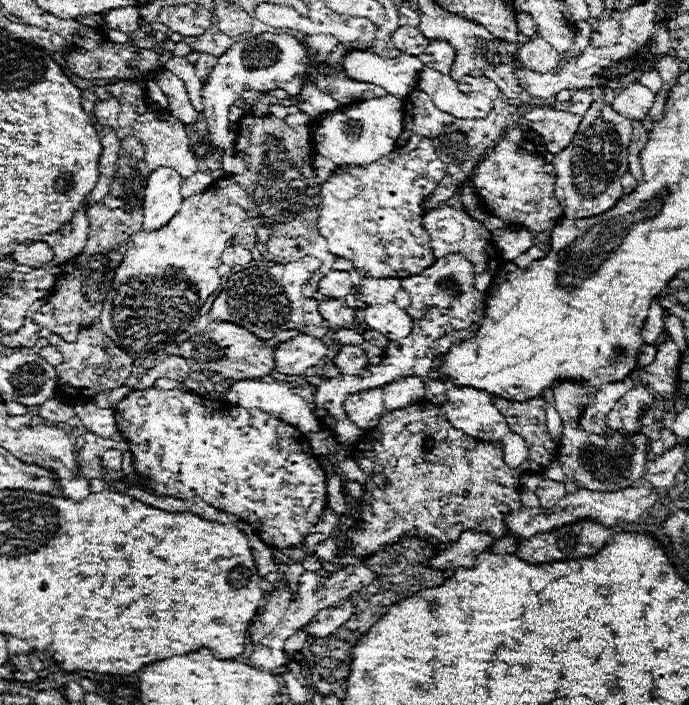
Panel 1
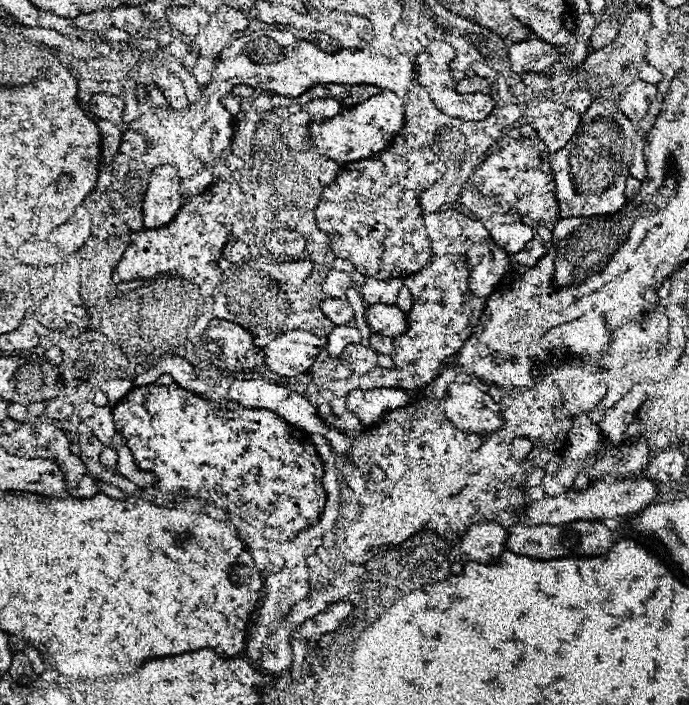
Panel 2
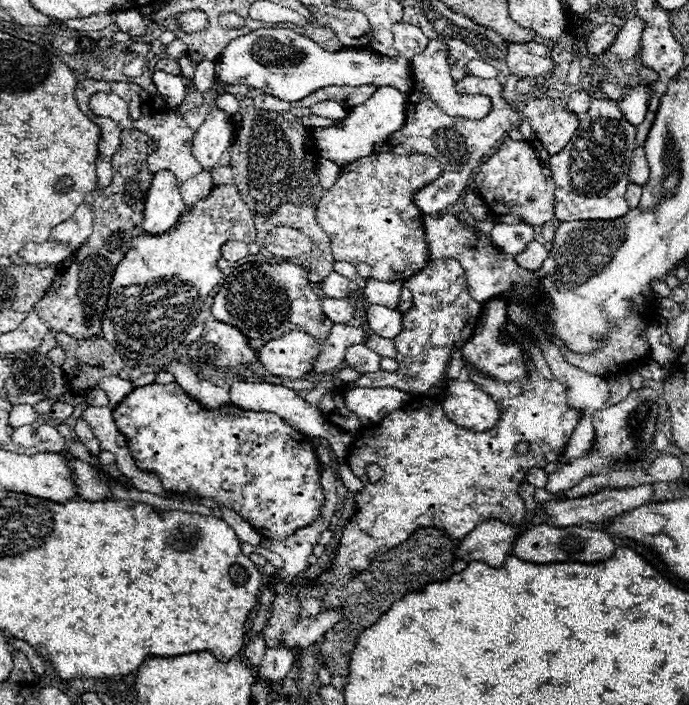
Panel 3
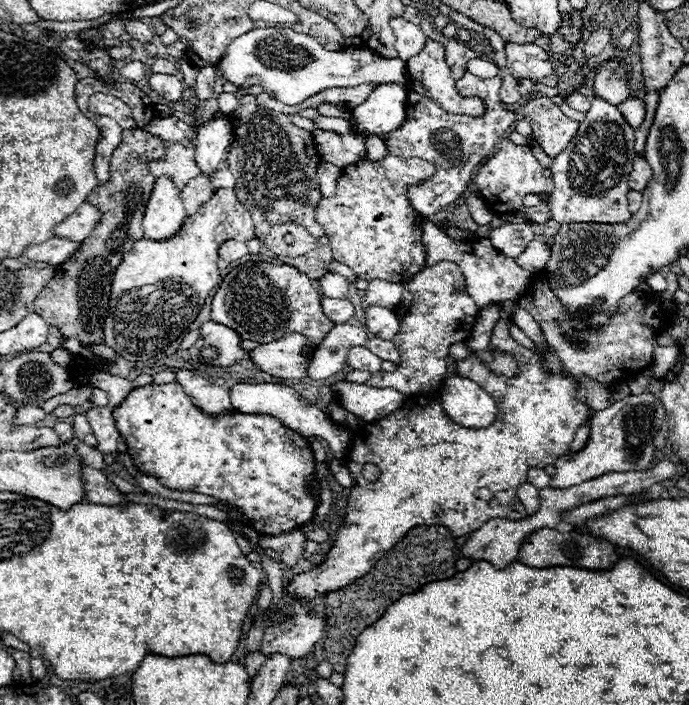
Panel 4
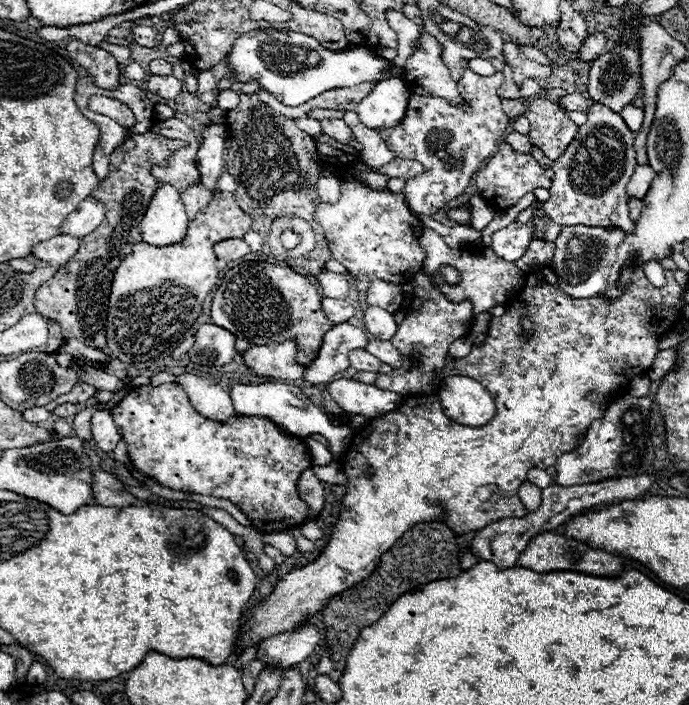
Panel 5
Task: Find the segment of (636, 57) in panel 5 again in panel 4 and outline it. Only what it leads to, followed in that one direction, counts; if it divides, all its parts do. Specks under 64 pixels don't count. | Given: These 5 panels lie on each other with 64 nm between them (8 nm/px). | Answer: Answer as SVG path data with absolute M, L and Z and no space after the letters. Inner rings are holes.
M610 58L596 68L592 84L594 94L618 108L632 94L626 78L628 74L624 62L620 58Z

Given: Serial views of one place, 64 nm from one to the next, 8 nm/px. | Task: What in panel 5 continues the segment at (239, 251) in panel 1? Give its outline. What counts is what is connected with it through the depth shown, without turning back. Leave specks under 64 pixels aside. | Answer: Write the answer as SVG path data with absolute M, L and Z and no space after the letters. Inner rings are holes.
M228 238L228 240L222 240L222 242L216 242L214 244L214 252L220 260L226 260L226 262L232 262L236 258L242 258L246 254L250 254L250 246L240 240L240 238Z

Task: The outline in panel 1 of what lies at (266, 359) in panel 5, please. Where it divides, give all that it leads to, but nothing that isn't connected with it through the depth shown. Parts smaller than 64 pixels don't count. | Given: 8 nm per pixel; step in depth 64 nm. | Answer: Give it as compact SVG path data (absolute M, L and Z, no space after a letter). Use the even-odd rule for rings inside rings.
M300 332L274 348L274 370L282 374L302 374L306 368L316 366L326 350L328 348L320 338Z

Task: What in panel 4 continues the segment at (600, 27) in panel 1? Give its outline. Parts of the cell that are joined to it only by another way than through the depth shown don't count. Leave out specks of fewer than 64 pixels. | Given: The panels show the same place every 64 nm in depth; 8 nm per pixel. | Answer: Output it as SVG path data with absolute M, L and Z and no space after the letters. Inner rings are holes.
M598 28L584 42L584 56L586 58L592 58L592 56L600 54L608 44L610 44L610 32L604 30L604 28Z

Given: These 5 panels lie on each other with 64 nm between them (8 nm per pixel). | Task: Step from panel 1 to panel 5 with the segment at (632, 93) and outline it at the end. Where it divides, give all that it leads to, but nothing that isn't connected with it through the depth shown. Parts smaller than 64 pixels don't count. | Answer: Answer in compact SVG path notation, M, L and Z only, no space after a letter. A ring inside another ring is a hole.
M626 106L626 110L622 110L620 114L626 122L626 126L630 126L632 132L638 132L640 126L642 126L642 120L644 120L644 110L642 108L636 108L636 106Z

